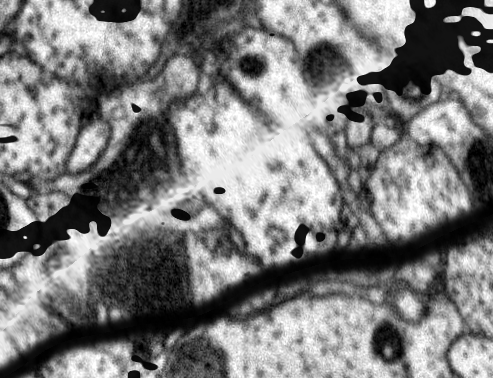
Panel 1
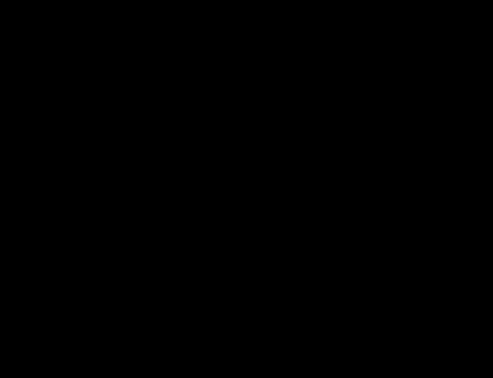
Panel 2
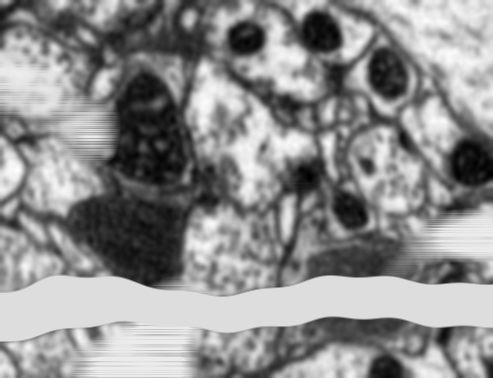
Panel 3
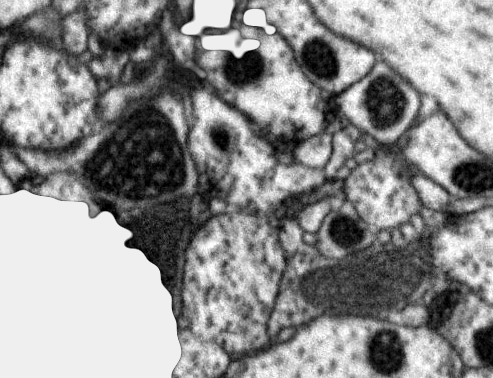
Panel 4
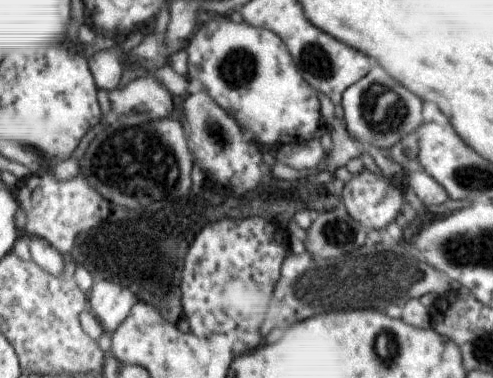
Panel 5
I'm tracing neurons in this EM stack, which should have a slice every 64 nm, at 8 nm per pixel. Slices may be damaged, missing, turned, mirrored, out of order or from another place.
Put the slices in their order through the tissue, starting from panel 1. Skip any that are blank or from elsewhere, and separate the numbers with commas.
1, 3, 4, 5

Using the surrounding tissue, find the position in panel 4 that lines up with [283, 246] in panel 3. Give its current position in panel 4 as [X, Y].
[285, 263]

